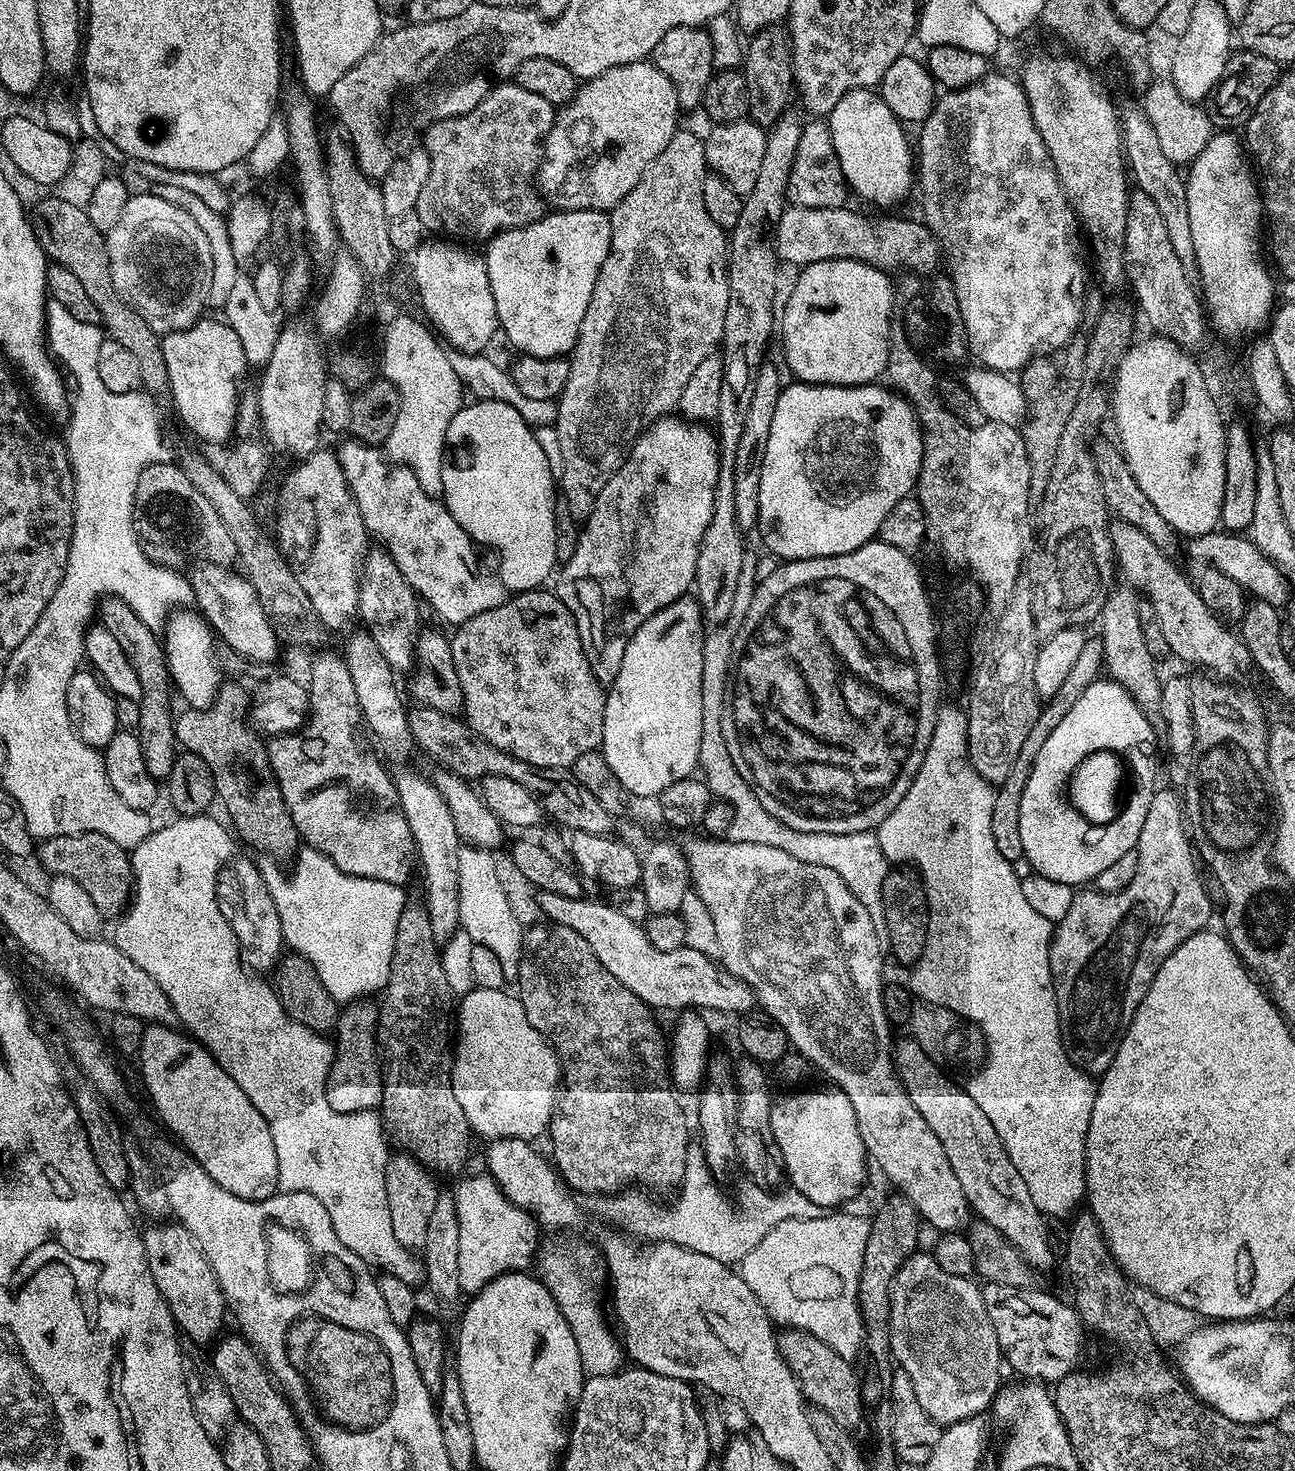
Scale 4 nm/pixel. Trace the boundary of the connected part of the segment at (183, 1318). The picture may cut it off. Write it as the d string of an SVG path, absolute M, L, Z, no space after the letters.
M152 1222L148 1229L143 1229L142 1239L148 1269L176 1321L177 1329L185 1337L188 1335L200 1344L211 1345L221 1335L224 1312L226 1316L224 1292L210 1262L202 1254L198 1242L194 1242L192 1235L179 1222L164 1223L168 1222Z

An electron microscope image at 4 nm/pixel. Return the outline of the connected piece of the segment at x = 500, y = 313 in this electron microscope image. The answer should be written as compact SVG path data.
M587 208L569 212L552 210L538 222L500 232L487 241L488 253L483 253L482 259L490 278L490 290L494 290L499 331L517 348L517 353L538 358L567 357L576 347L582 318L586 318L586 306L590 306L602 262L606 262L611 237L609 213L598 208Z

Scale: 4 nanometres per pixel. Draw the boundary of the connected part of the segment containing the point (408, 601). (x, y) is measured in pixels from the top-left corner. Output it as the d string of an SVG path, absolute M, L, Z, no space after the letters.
M383 550L369 551L362 561L358 616L361 621L364 619L363 627L368 635L374 638L374 642L378 642L382 658L386 658L386 662L397 673L407 673L413 667L416 641L422 631L418 610L418 597L406 578L402 578L394 558L390 558L390 554Z

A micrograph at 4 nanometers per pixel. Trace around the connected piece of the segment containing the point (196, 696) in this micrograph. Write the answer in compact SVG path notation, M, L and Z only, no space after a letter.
M196 610L173 611L166 621L166 627L163 629L162 643L164 657L168 659L168 674L171 683L174 686L176 683L181 698L188 703L185 705L189 709L199 710L215 704L216 695L222 687L220 664L216 661L218 640L203 615Z

